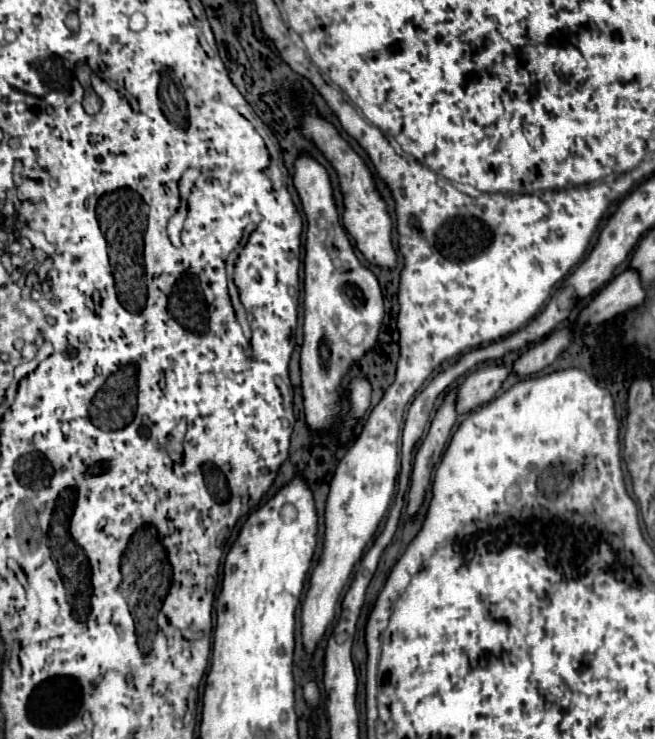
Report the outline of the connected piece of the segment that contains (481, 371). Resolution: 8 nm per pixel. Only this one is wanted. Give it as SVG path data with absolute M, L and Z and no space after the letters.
M485 365L469 373L459 391L457 413L469 413L493 399L509 373L511 369L505 365Z

